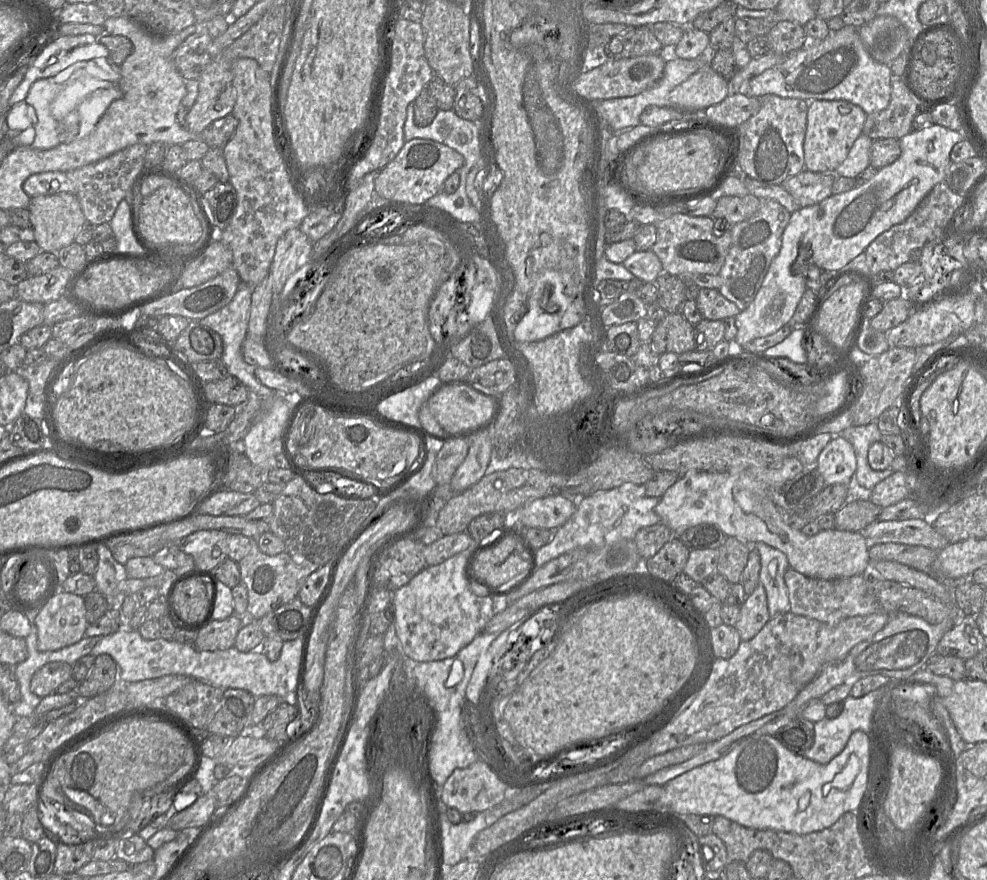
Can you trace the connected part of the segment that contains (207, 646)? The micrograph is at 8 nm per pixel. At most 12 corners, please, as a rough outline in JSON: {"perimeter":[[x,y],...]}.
{"perimeter":[[235,614],[213,620],[198,631],[200,651],[234,647],[248,619]]}

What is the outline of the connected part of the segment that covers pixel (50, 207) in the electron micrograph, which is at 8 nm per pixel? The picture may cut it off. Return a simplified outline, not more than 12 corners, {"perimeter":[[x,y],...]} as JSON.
{"perimeter":[[66,192],[31,197],[35,241],[57,253],[86,221]]}

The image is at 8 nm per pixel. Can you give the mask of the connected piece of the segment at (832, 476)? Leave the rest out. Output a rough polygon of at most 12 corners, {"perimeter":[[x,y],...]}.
{"perimeter":[[845,438],[831,439],[816,468],[826,485],[848,483],[856,456]]}

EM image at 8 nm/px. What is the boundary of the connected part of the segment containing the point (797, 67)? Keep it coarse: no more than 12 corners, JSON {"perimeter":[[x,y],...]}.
{"perimeter":[[844,26],[743,82],[739,93],[891,99],[891,69]]}

